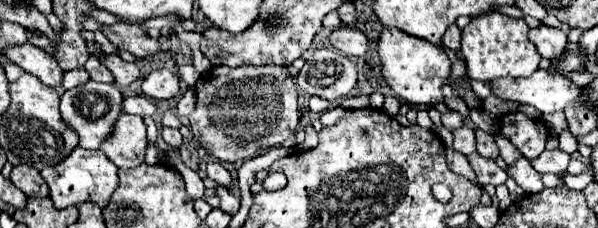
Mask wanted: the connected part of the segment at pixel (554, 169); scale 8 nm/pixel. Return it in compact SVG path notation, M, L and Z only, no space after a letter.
M562 149L554 151L544 151L536 161L532 161L532 167L538 173L566 173L566 167L570 163L570 155L564 153Z

